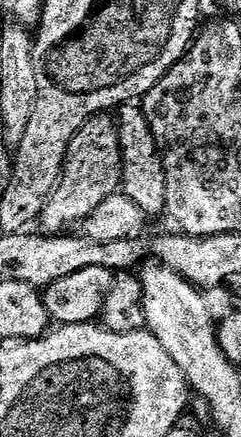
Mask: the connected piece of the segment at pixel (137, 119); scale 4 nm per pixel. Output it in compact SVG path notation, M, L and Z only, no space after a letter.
M126 103L120 106L115 120L121 144L121 189L123 193L147 215L164 214L167 203L167 171L162 157L163 149L158 145L157 138L148 125L142 106L137 103Z

